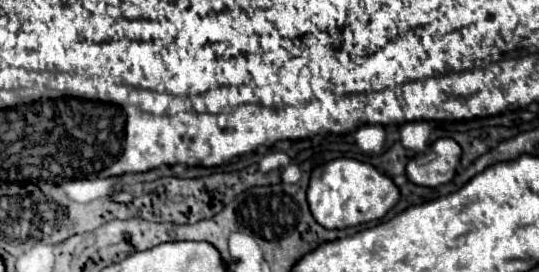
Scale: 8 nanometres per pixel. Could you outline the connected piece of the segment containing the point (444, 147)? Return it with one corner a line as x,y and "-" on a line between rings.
438,139
430,145
430,159
422,161
422,153
412,157
406,165
406,175
414,185
438,187
448,183
460,163
460,145
454,139

